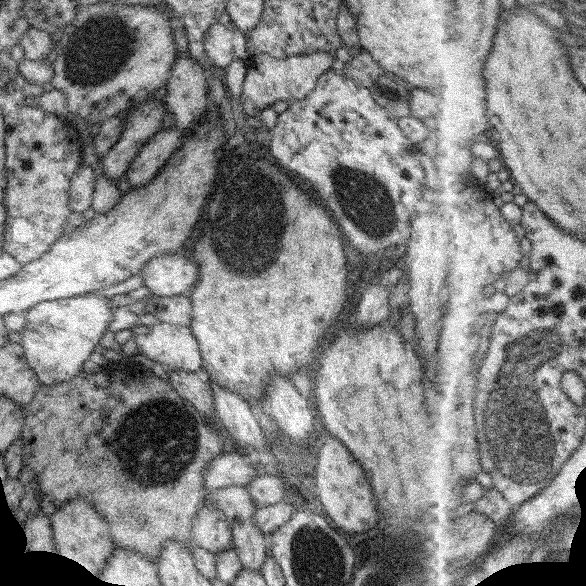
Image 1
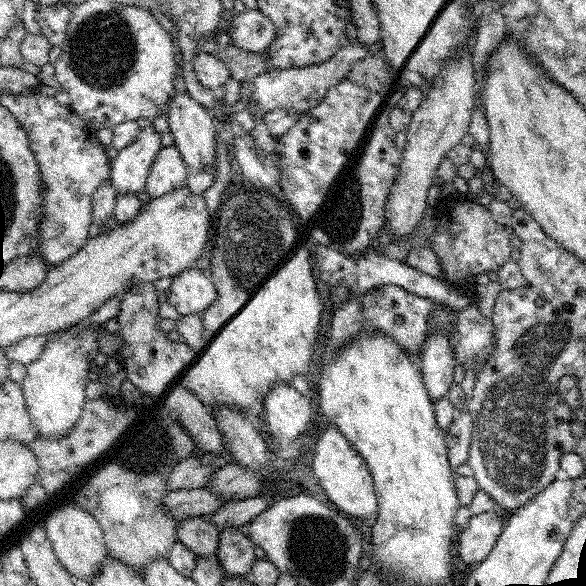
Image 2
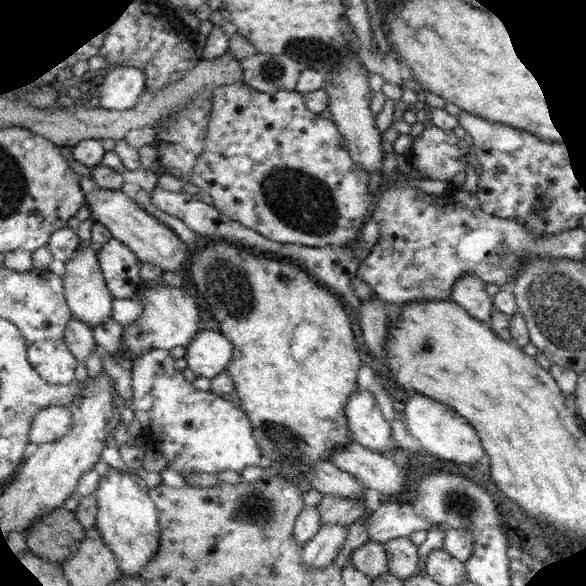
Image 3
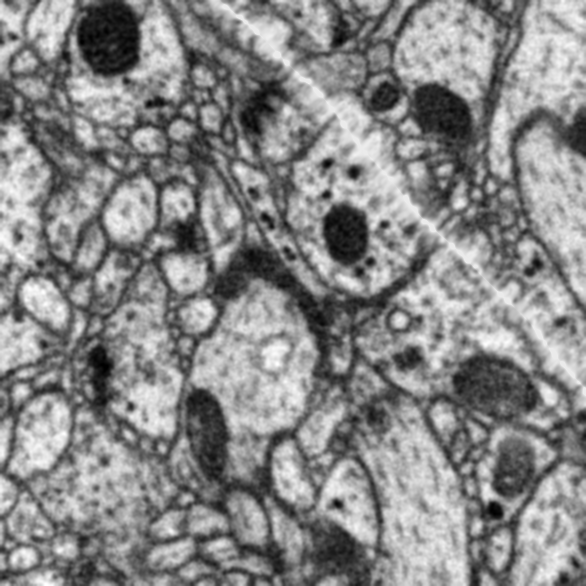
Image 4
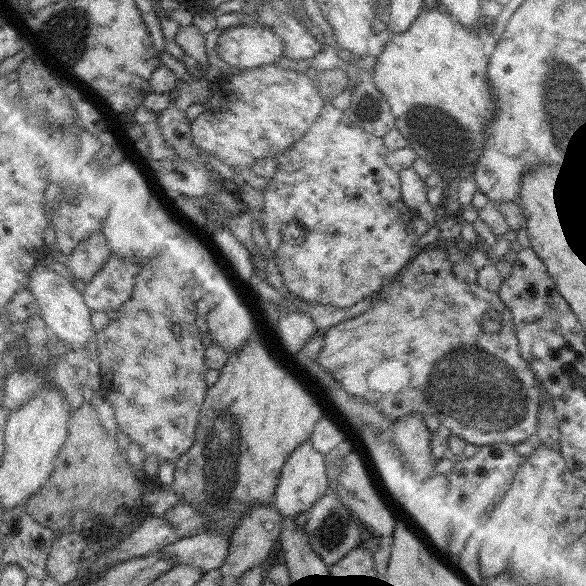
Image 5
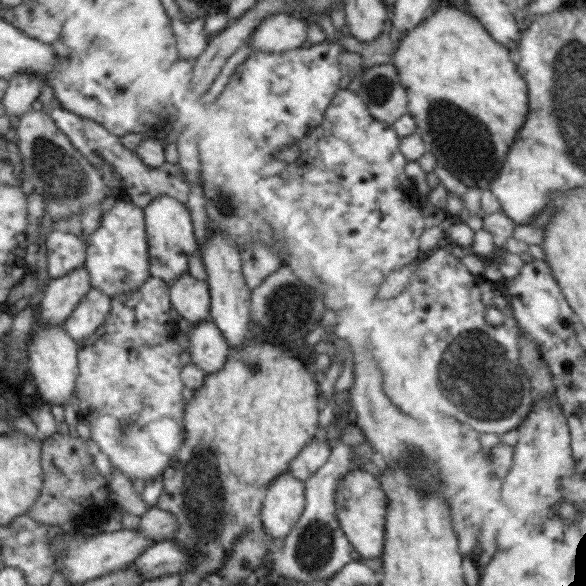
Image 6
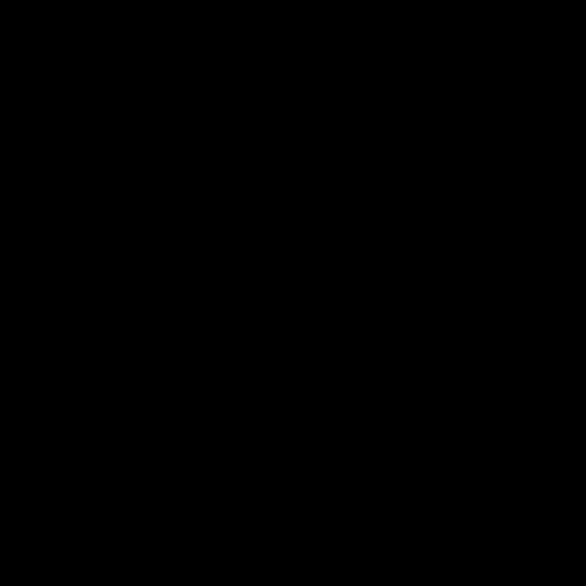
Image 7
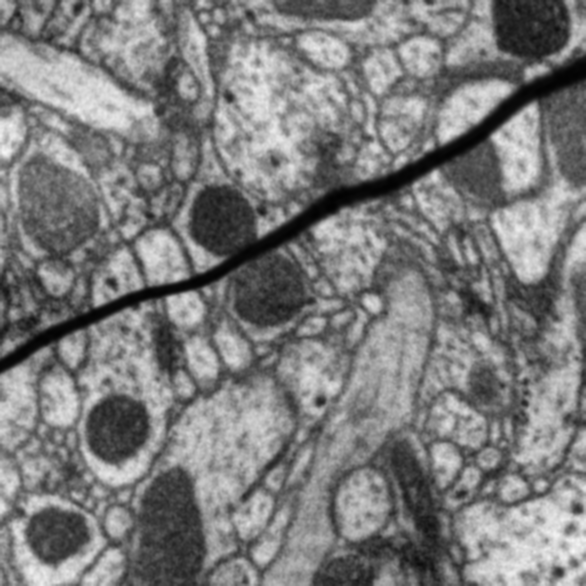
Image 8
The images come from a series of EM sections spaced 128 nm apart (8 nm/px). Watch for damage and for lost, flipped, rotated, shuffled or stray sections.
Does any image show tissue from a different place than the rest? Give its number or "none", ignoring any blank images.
none

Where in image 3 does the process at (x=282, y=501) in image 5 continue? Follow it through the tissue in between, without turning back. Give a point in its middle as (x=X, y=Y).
(x=368, y=423)

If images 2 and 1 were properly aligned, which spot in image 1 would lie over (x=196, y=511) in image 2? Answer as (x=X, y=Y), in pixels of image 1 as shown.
(x=218, y=522)

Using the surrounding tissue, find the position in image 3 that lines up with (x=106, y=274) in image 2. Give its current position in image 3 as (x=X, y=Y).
(x=108, y=373)

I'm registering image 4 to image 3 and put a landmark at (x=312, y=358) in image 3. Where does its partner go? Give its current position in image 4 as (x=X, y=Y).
(x=269, y=359)

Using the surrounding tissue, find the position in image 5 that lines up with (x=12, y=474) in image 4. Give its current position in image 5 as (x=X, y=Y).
(x=9, y=473)

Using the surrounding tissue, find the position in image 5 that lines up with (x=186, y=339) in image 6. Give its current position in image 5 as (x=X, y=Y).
(x=210, y=331)

